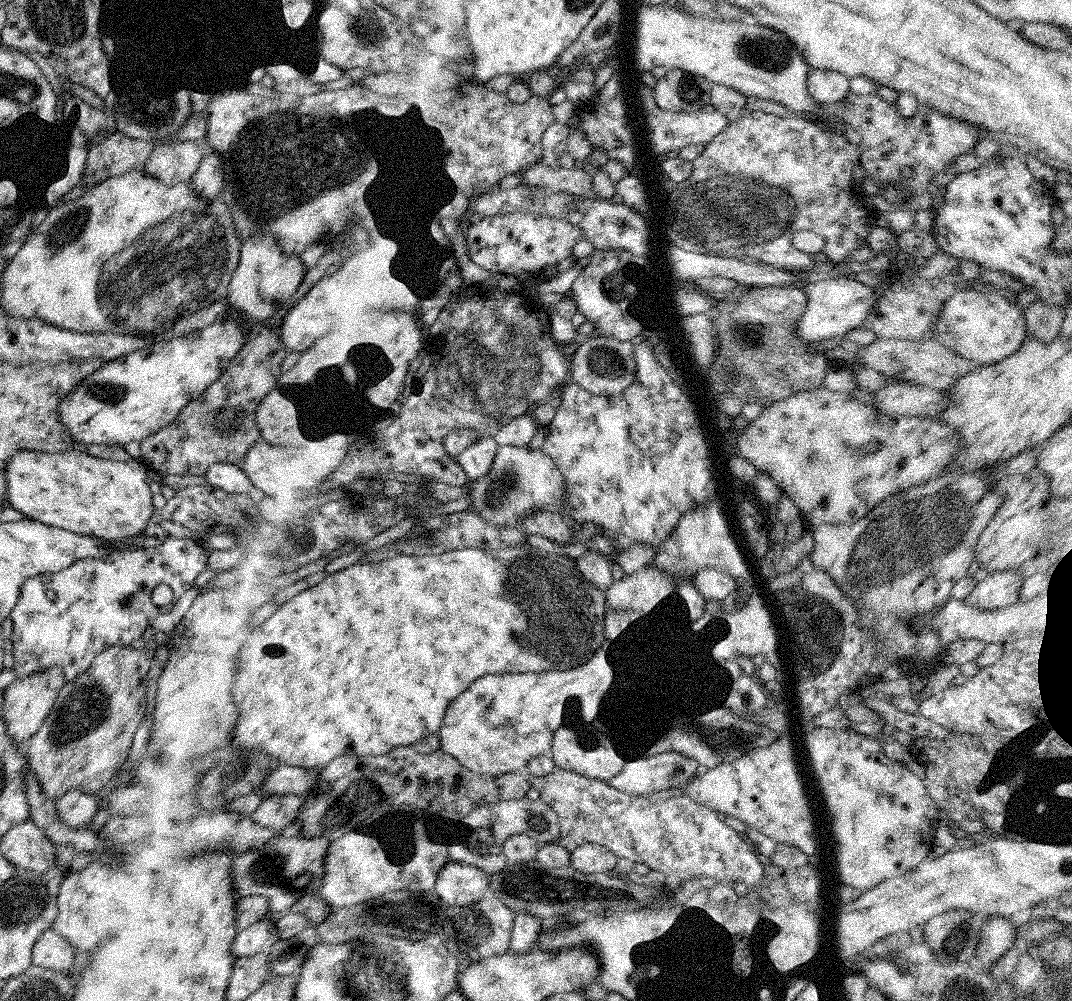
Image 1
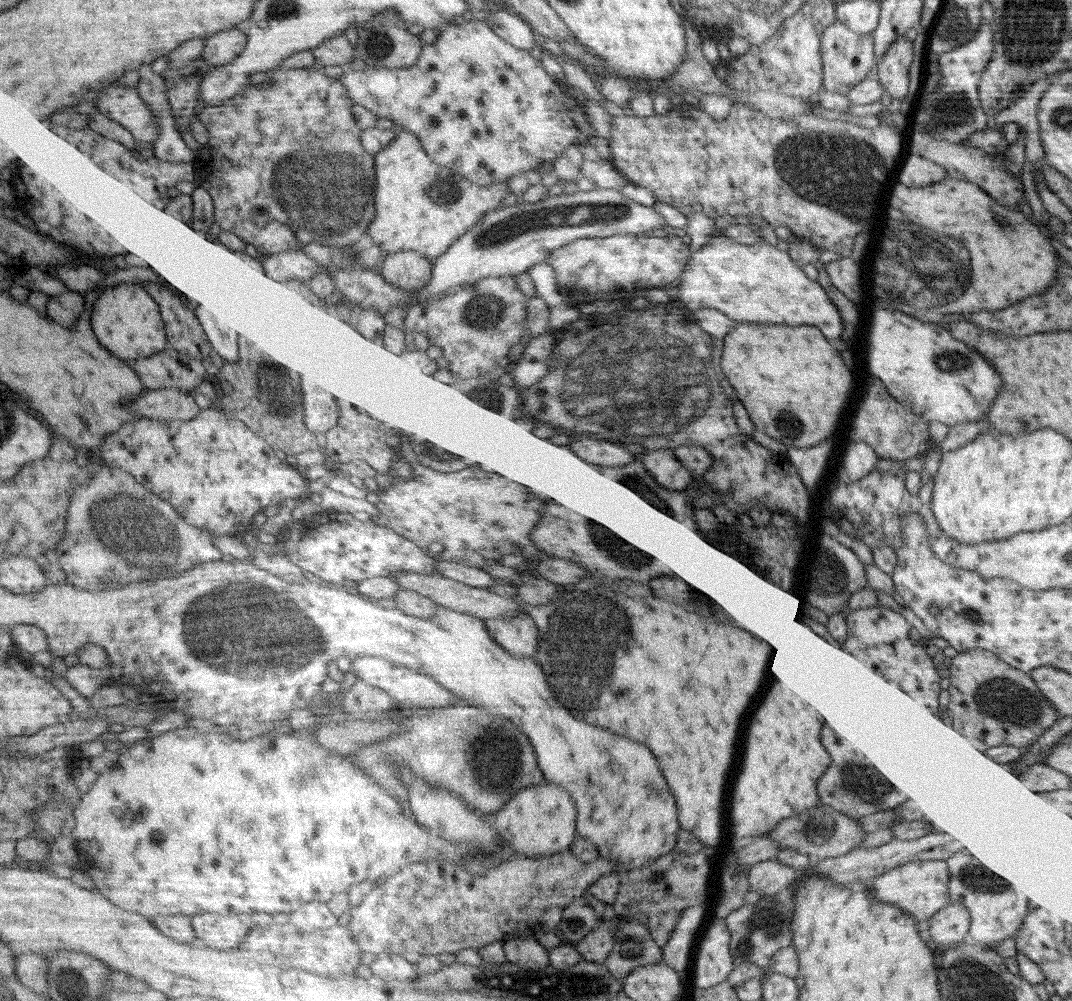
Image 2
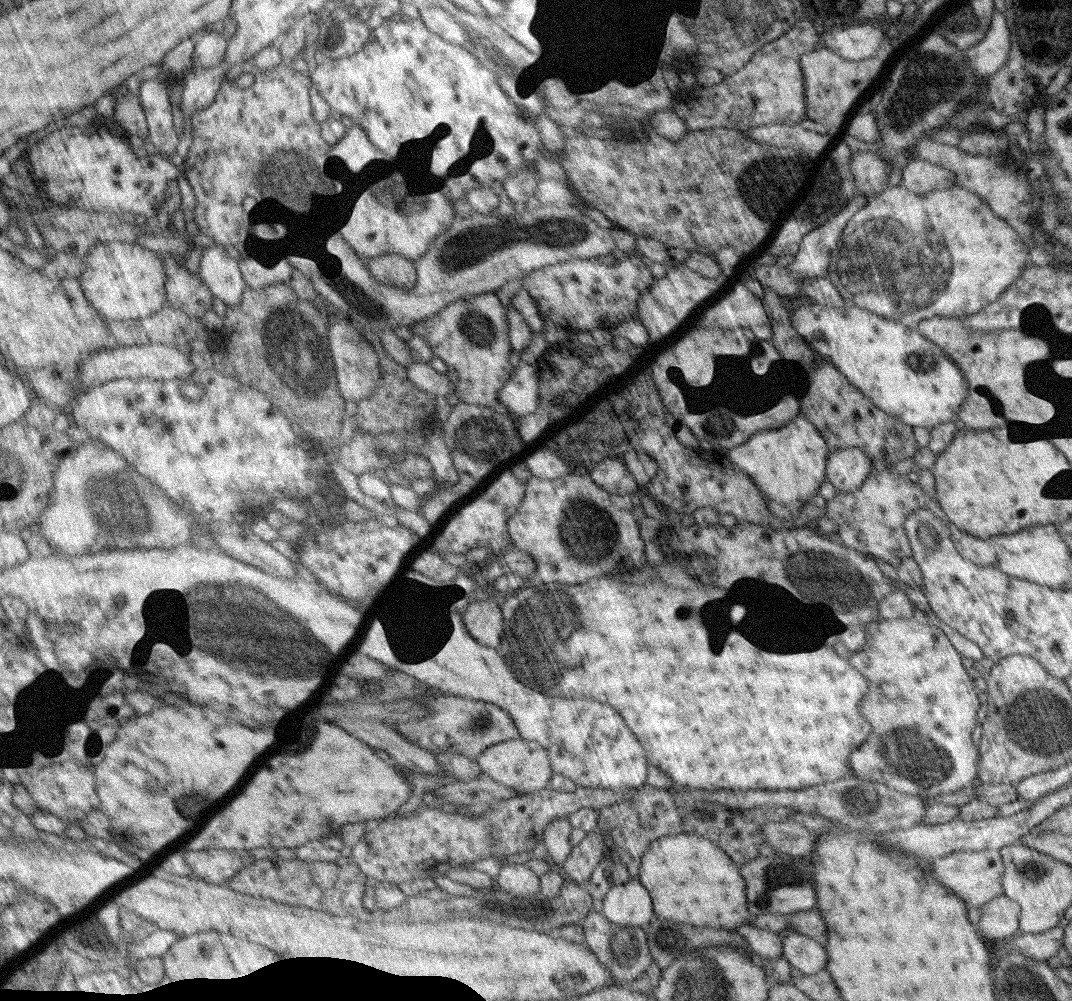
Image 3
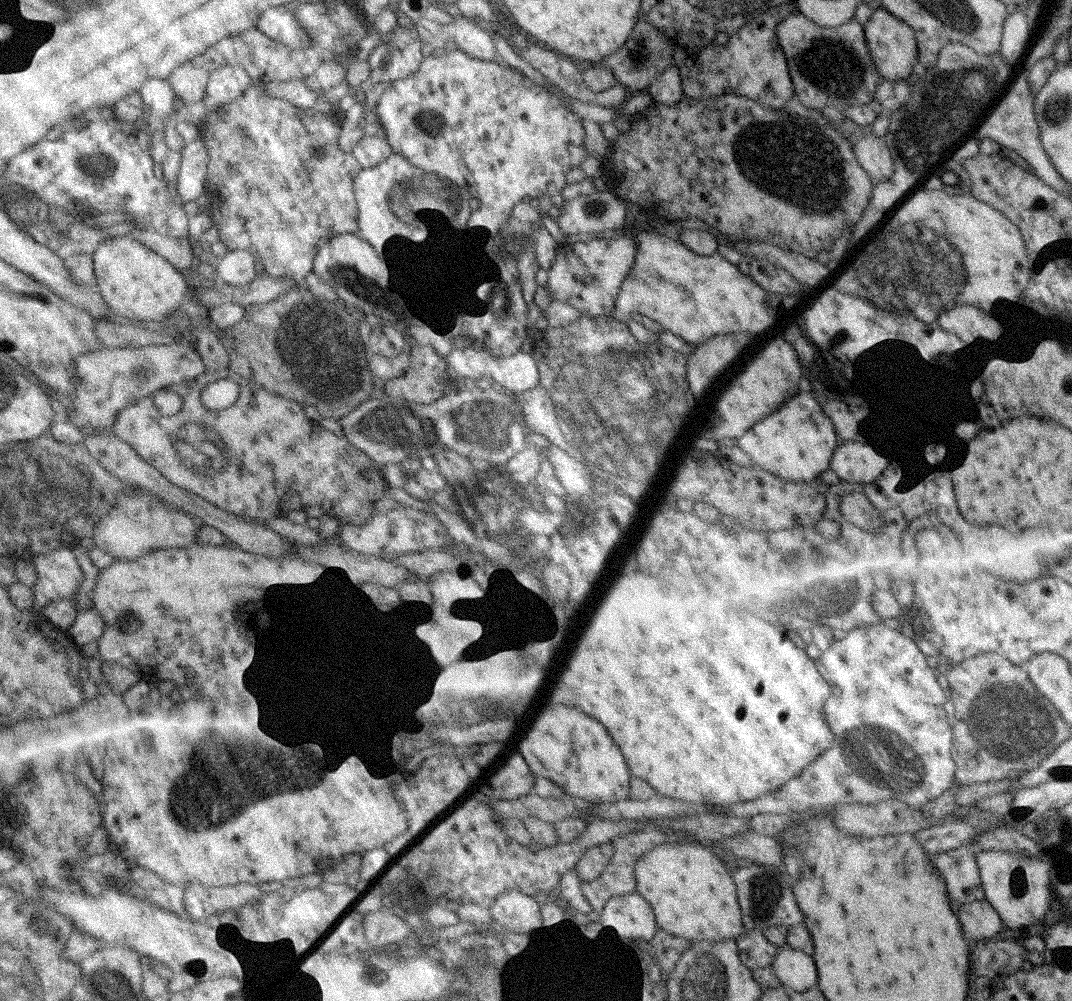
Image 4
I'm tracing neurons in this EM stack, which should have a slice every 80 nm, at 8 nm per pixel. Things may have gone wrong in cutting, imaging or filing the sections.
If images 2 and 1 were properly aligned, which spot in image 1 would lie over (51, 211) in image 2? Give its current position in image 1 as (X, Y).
(1024, 217)

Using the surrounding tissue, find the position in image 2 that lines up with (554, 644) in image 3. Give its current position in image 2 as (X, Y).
(597, 659)

